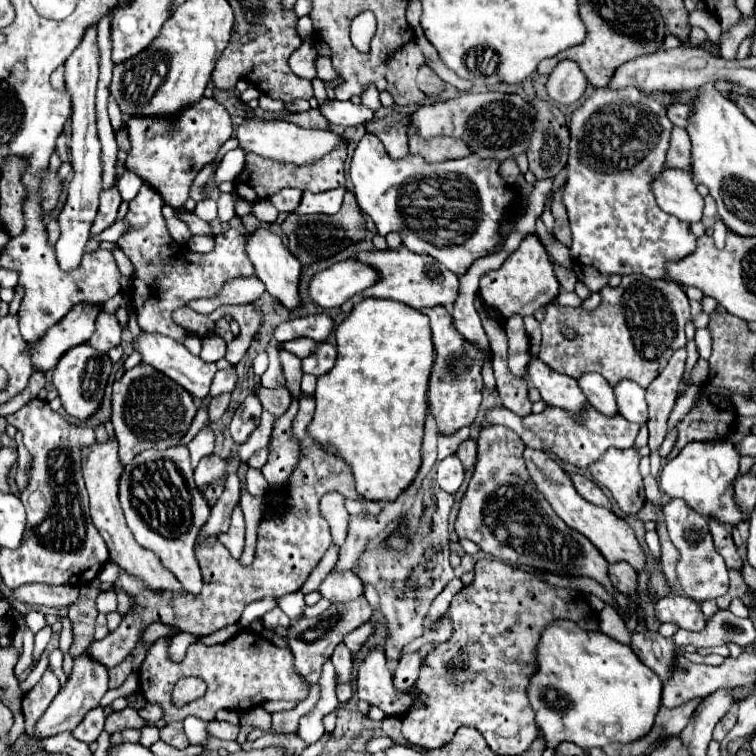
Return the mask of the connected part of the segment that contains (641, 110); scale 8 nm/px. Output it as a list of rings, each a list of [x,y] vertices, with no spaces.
[[[596,88],[594,94],[574,110],[570,120],[570,156],[568,180],[564,188],[564,206],[572,228],[572,258],[580,264],[590,264],[602,274],[644,274],[648,278],[664,278],[664,262],[688,256],[696,248],[696,236],[688,224],[658,208],[650,190],[652,178],[664,168],[672,122],[666,118],[670,94],[642,94],[636,88],[612,92]]]

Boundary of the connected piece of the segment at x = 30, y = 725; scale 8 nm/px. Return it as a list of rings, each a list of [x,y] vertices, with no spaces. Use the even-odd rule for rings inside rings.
[[[46,670],[42,680],[30,692],[24,694],[22,712],[24,712],[24,720],[26,720],[26,734],[32,734],[32,738],[34,738],[36,722],[40,720],[44,710],[50,706],[52,698],[58,694],[58,690],[60,690],[58,678],[50,670]]]

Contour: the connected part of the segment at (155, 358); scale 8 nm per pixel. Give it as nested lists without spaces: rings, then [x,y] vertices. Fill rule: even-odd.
[[[140,332],[140,336],[134,338],[134,350],[140,352],[144,364],[154,366],[156,370],[166,374],[174,382],[180,382],[180,386],[184,386],[192,396],[196,396],[200,400],[208,396],[210,382],[212,382],[214,372],[216,372],[216,364],[208,364],[208,362],[200,360],[198,356],[190,354],[182,344],[174,342],[172,338],[160,334],[160,332]]]

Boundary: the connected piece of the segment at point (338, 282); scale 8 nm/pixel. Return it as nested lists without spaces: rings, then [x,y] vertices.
[[[344,260],[316,272],[308,282],[308,294],[322,308],[336,308],[354,294],[372,286],[376,280],[378,274],[372,268],[360,264],[358,260]]]

